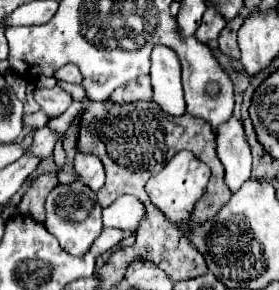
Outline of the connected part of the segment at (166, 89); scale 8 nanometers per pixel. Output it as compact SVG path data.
M156 46L152 50L152 100L160 106L162 112L170 116L182 116L186 112L184 90L180 80L180 60L168 46Z

